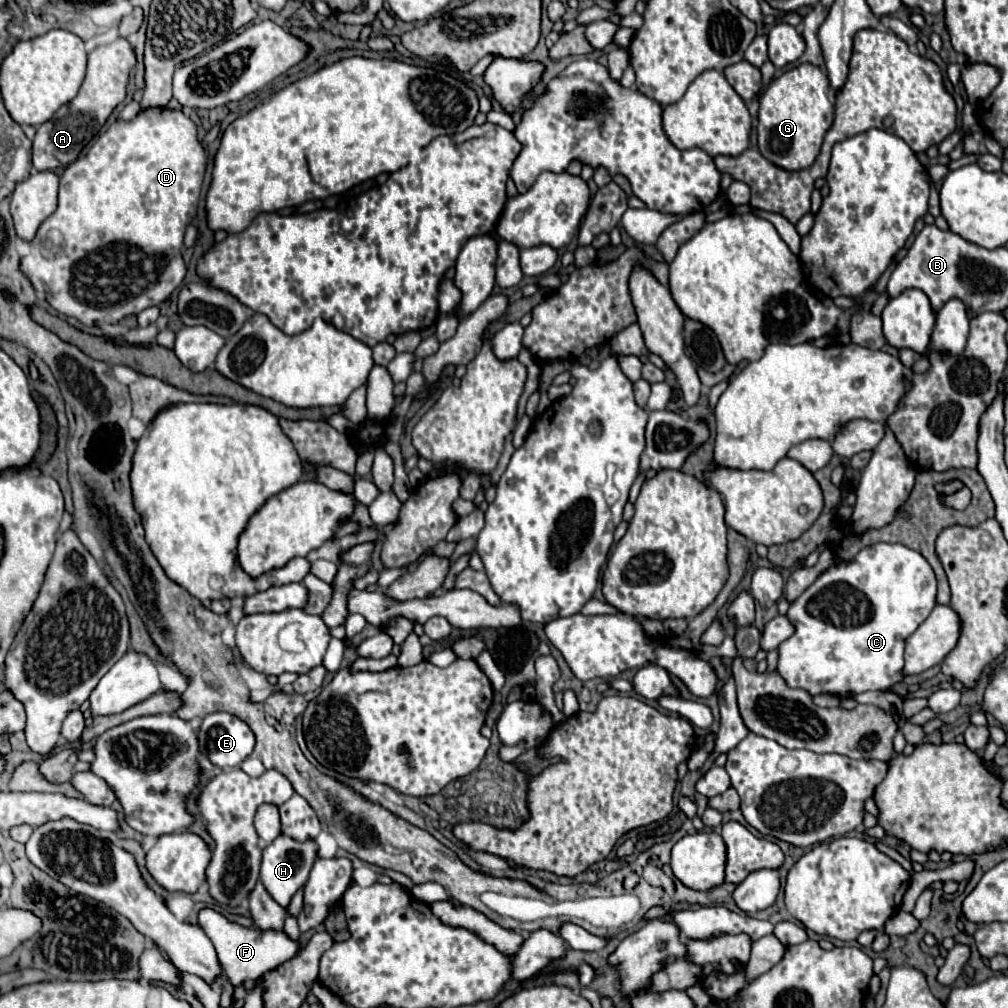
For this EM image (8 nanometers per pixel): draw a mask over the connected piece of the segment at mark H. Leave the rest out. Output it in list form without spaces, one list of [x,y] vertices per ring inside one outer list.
[[[279,835],[275,841],[271,841],[265,849],[263,849],[263,859],[261,859],[261,873],[259,879],[265,885],[267,893],[271,893],[271,897],[275,897],[275,901],[279,901],[279,905],[283,905],[283,909],[289,907],[293,895],[299,891],[299,887],[307,881],[309,871],[313,867],[317,855],[317,845],[315,841],[307,841],[307,843],[299,843],[293,841],[291,837]]]

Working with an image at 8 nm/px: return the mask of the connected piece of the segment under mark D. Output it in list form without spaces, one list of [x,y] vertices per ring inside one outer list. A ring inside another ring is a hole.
[[[153,107],[153,109],[145,109],[141,111],[135,119],[127,121],[127,123],[119,123],[115,121],[97,141],[95,145],[89,149],[87,155],[79,157],[77,161],[73,161],[71,165],[67,165],[65,173],[61,175],[61,183],[59,183],[59,207],[57,211],[45,219],[41,223],[41,227],[37,229],[33,241],[31,241],[31,253],[27,257],[21,259],[19,269],[27,275],[27,279],[33,283],[35,291],[45,291],[47,303],[67,315],[67,317],[75,317],[77,321],[81,321],[83,325],[95,325],[95,323],[117,323],[127,315],[137,315],[143,309],[151,307],[151,305],[159,305],[163,303],[177,287],[181,287],[183,279],[185,279],[185,263],[181,257],[181,247],[183,247],[183,235],[185,235],[185,227],[193,221],[195,213],[197,213],[197,203],[199,203],[199,191],[201,191],[201,183],[203,183],[203,175],[205,175],[205,167],[207,167],[207,155],[197,139],[197,127],[195,123],[183,115],[181,111],[171,111],[171,109],[163,109],[163,107]]]

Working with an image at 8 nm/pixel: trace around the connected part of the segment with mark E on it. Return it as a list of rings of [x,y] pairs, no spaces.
[[[211,713],[201,721],[199,745],[217,767],[237,767],[255,747],[255,735],[245,721],[231,713]]]

